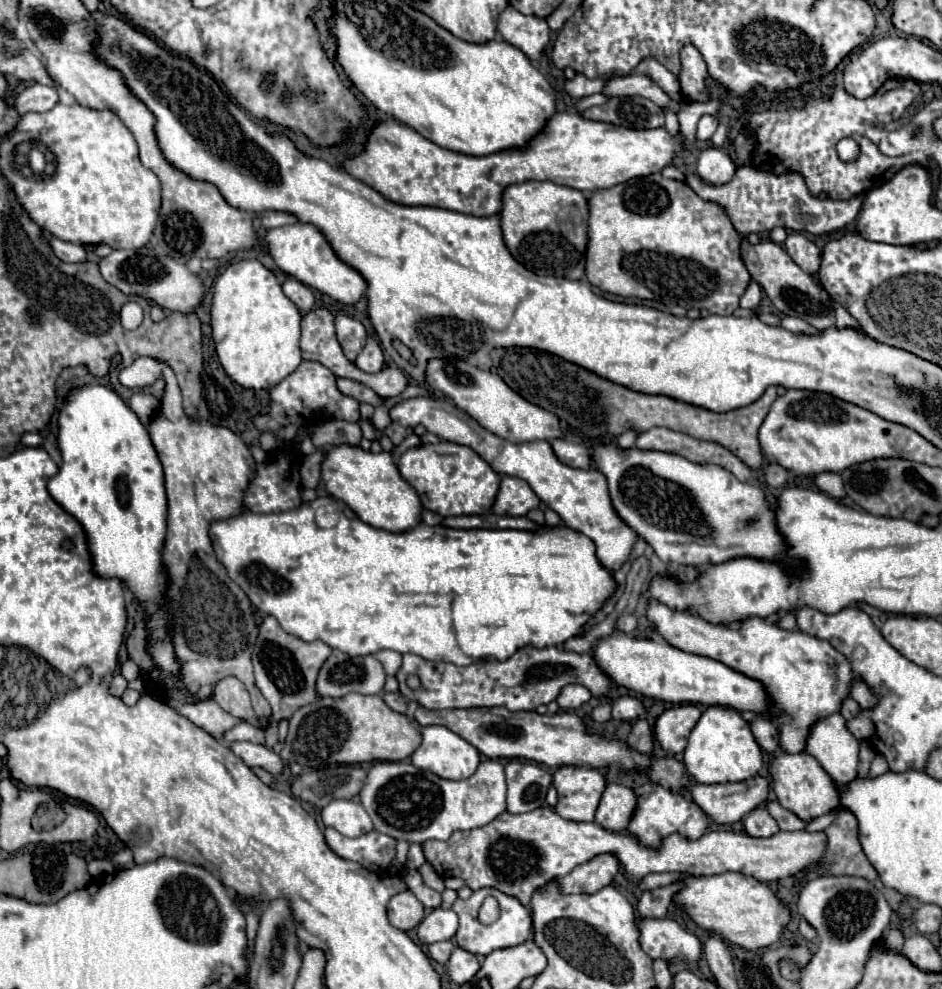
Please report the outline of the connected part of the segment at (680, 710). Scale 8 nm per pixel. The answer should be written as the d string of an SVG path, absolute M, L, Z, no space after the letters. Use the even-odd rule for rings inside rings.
M678 705L664 711L656 721L656 739L662 749L668 753L682 753L700 715L702 711L696 705Z

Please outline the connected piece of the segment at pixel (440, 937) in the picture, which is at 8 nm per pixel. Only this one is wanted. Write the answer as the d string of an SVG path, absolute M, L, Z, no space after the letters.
M432 909L418 925L420 943L450 941L458 931L458 915L452 909Z

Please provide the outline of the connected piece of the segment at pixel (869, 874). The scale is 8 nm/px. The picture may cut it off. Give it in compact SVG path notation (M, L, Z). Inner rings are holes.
M840 809L836 819L824 829L824 833L828 837L828 843L822 859L808 869L798 871L798 875L794 875L794 887L798 887L814 869L824 871L826 875L856 875L868 881L874 881L878 877L860 847L858 821L848 809Z

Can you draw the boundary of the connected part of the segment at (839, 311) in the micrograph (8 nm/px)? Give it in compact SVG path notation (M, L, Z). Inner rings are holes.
M834 303L834 311L836 311L836 325L838 327L858 327L858 321L838 303Z

